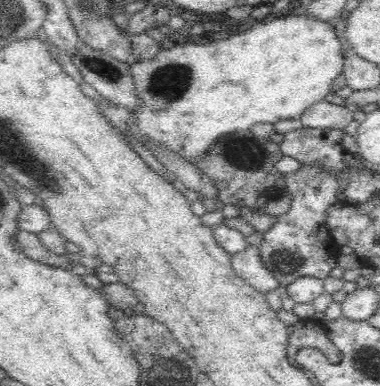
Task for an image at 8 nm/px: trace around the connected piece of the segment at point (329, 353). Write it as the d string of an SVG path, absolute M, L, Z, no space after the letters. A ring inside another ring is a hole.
M320 318L300 319L288 332L286 358L291 366L295 366L295 356L303 348L325 357L331 364L337 364L342 360L340 351L329 339L327 323Z

